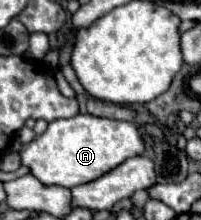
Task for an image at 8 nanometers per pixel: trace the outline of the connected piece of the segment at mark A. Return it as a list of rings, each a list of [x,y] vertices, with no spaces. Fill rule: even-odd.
[[[77,114],[73,118],[53,120],[47,130],[21,150],[21,164],[43,184],[55,184],[73,188],[87,184],[131,156],[143,152],[143,138],[139,136],[137,124],[119,122],[109,118],[95,118],[91,114]]]

